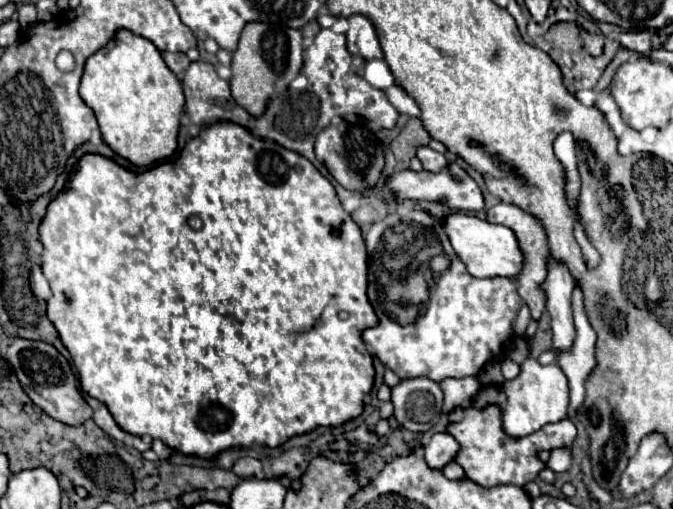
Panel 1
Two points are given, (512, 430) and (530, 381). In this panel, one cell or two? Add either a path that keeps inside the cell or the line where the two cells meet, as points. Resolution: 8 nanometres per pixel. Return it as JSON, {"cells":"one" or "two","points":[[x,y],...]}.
{"cells":"one","points":[[512,420]]}

